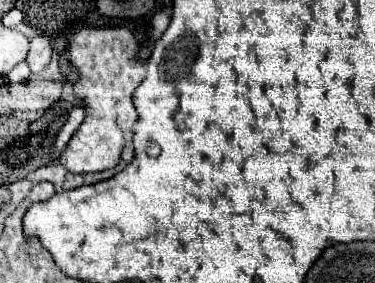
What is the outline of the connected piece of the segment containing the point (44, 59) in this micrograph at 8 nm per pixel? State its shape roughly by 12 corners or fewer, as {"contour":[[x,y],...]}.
{"contour":[[48,38],[30,40],[26,62],[32,74],[50,64]]}

